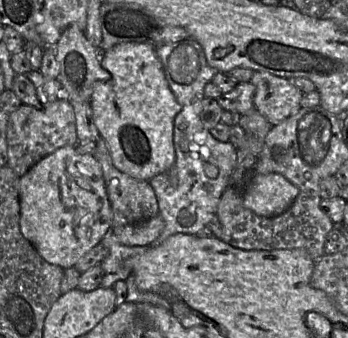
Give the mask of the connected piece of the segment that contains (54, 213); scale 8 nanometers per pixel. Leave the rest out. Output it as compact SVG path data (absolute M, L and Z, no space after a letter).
M64 146L35 164L25 175L20 178L20 231L36 249L38 254L48 263L57 265L63 269L73 267L88 251L99 244L102 238L112 228L113 211L108 200L106 185L102 169L94 154L79 154L75 147Z

